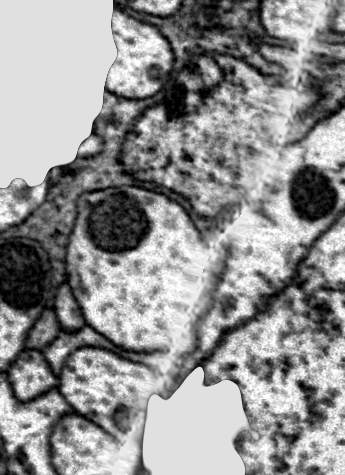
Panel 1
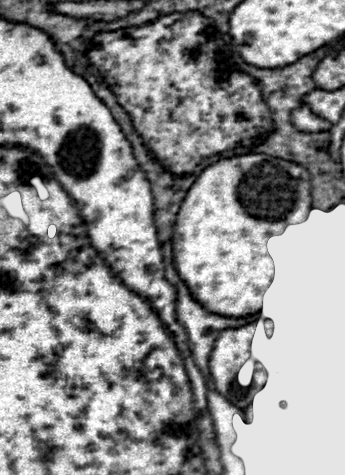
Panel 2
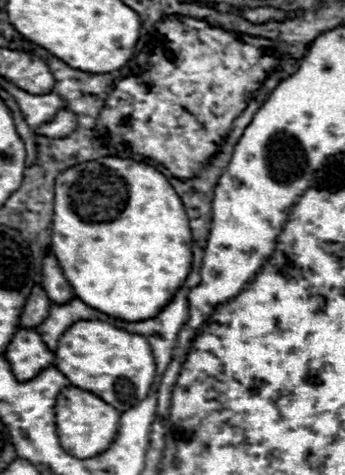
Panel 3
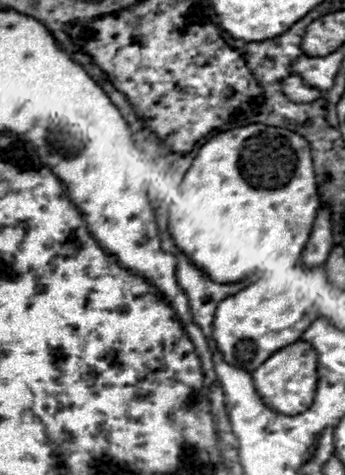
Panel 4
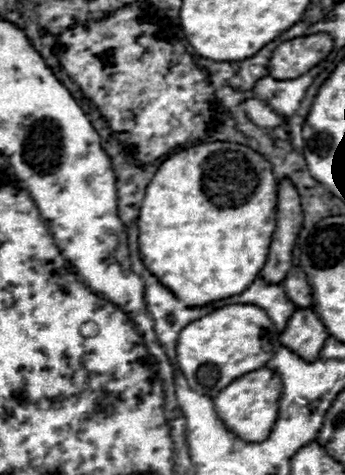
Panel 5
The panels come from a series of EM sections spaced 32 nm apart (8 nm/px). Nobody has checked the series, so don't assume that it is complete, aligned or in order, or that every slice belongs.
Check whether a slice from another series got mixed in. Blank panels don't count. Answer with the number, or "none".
none

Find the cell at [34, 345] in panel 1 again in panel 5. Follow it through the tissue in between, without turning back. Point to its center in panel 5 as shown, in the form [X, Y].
[295, 286]

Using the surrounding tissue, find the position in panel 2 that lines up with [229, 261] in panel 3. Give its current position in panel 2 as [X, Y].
[135, 255]

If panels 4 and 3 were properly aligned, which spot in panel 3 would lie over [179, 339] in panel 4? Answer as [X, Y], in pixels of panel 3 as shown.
[189, 371]

